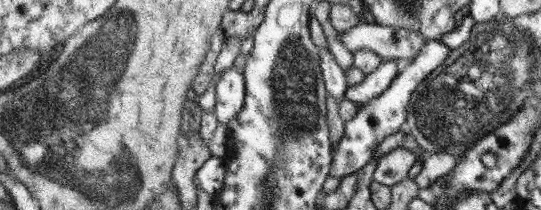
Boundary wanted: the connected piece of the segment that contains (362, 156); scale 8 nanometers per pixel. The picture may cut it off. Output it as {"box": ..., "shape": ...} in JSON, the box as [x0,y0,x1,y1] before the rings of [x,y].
{"box":[332,40,451,178],"shape":[[[440,40],[427,41],[413,62],[401,66],[398,76],[393,79],[391,86],[381,96],[361,106],[351,120],[344,121],[344,133],[339,139],[332,166],[334,177],[342,178],[363,169],[373,158],[374,151],[386,136],[393,135],[399,129],[407,127],[408,109],[411,107],[411,98],[415,90],[419,88],[421,82],[429,78],[436,66],[447,60],[449,53],[451,53],[450,48]]]}

